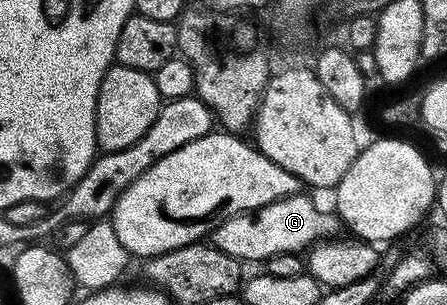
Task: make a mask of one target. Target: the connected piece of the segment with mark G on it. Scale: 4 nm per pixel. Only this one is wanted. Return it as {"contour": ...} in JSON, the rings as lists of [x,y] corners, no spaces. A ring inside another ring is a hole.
{"contour":[[[304,195],[277,199],[265,207],[249,213],[238,213],[236,217],[225,219],[210,234],[210,244],[216,245],[225,255],[233,255],[241,263],[247,261],[267,262],[273,255],[282,253],[302,254],[312,247],[336,236],[341,229],[341,222],[334,212],[326,213],[319,209],[315,201],[310,201]]]}

